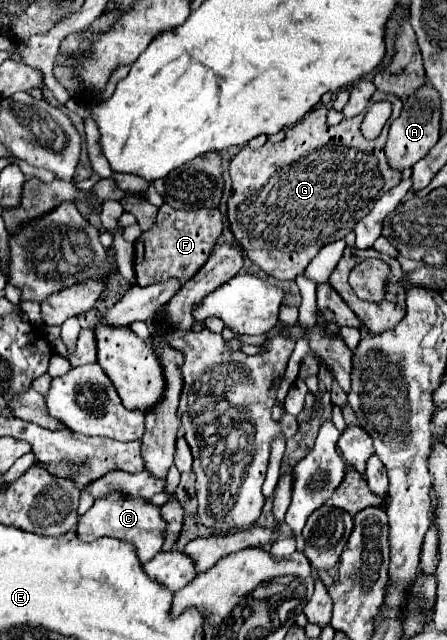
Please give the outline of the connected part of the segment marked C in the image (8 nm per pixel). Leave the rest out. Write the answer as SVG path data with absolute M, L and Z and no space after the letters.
M112 492L106 498L100 498L94 502L94 506L78 520L78 538L84 542L92 542L102 536L118 538L118 540L128 540L132 546L136 546L138 560L146 564L152 560L164 542L164 520L160 516L160 506L152 506L142 498L126 498L120 492Z

